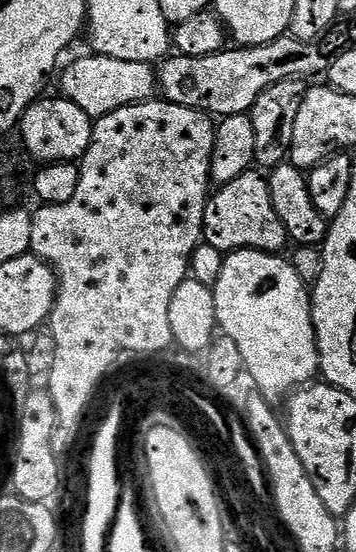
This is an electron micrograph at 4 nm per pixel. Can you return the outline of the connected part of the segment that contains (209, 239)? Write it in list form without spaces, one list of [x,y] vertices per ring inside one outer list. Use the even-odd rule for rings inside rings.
[[[260,171],[244,172],[239,178],[220,185],[210,195],[205,205],[204,243],[215,246],[223,254],[253,248],[257,252],[284,253],[285,244],[290,243],[279,214],[271,202],[268,179]]]

